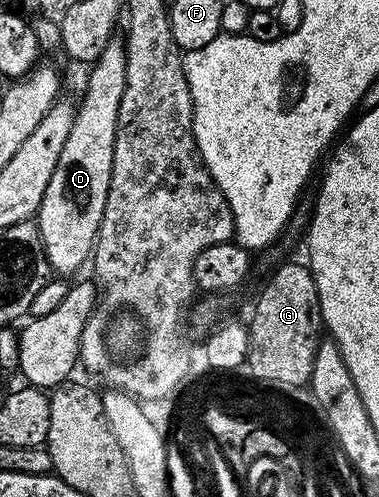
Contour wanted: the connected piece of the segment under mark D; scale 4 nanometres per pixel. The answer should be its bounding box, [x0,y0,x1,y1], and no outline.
[37,35,126,275]

